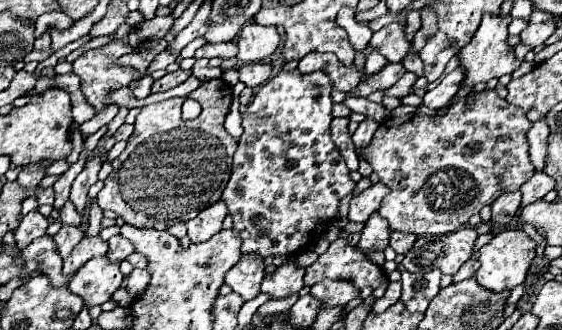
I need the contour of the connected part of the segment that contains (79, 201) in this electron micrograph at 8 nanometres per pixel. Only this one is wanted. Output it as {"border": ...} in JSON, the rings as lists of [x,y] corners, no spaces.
{"border":[[[109,138],[109,140],[103,144],[101,152],[95,154],[95,156],[85,164],[85,168],[81,170],[81,174],[75,178],[75,182],[73,182],[73,186],[71,186],[71,196],[69,196],[69,200],[75,204],[77,212],[83,212],[83,210],[87,208],[87,202],[89,202],[87,192],[89,192],[89,188],[97,182],[97,174],[99,174],[101,164],[103,164],[103,154],[107,154],[107,152],[113,148],[113,144],[115,144],[115,140]]]}

